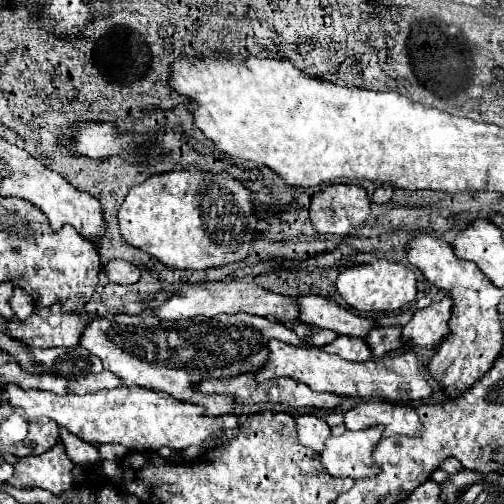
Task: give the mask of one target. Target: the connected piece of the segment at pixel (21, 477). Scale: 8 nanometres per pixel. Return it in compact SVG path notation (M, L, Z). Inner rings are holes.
M56 444L56 448L40 456L26 456L14 468L16 474L14 478L10 478L10 484L16 488L36 486L52 494L60 494L74 486L74 476L72 476L74 464L66 456L62 444Z

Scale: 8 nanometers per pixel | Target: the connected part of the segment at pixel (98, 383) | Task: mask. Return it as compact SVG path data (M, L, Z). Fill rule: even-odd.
M104 370L96 376L90 376L88 380L80 380L80 384L70 384L68 392L96 392L96 390L110 390L110 388L118 388L122 384L122 380L118 376L114 376L112 372Z

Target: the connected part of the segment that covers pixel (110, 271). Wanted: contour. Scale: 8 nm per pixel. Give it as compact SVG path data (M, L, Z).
M110 260L104 268L108 280L114 284L134 284L140 280L140 268L126 260Z

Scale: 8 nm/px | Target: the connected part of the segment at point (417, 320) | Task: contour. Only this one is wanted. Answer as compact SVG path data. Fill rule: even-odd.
M446 296L440 302L418 310L412 320L402 326L402 342L406 346L438 346L440 340L450 332L448 318L452 312L452 298Z

